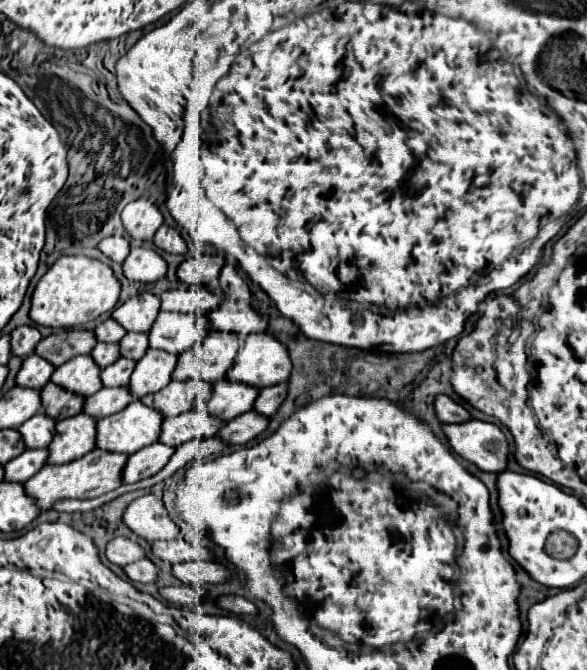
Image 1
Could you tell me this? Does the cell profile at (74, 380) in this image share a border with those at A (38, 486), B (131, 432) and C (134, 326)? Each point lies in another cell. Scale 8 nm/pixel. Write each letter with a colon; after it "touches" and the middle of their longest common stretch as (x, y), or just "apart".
A: apart
B: apart
C: apart

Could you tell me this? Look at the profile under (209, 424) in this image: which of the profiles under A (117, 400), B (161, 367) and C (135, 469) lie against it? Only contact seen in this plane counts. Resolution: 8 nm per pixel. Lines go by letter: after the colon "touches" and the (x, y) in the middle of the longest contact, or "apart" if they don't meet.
A: apart
B: apart
C: touches (165, 444)

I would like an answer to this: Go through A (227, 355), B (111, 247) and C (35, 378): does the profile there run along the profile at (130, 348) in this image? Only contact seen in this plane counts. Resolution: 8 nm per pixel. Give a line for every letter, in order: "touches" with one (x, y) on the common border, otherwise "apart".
A: apart
B: apart
C: apart

